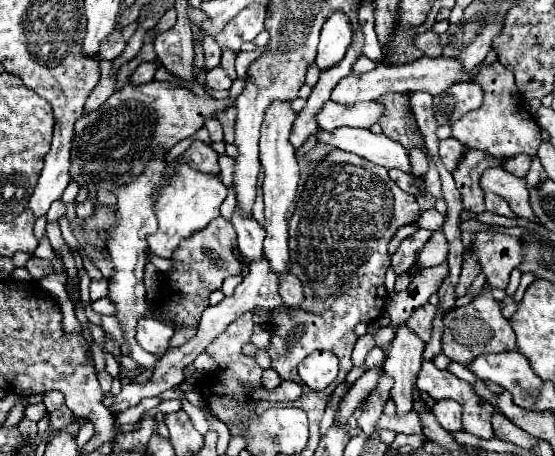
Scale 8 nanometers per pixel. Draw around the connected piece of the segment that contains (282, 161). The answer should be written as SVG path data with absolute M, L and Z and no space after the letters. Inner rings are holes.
M274 101L266 111L262 129L260 129L260 161L266 171L264 179L264 203L266 203L266 239L264 239L264 253L270 261L272 269L282 275L290 271L290 255L288 255L288 207L294 201L296 187L298 187L298 163L294 157L294 147L290 145L290 129L296 119L296 111L292 109L290 101Z

